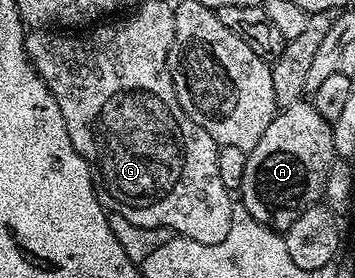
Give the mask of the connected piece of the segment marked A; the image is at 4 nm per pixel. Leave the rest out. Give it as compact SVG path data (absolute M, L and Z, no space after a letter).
M297 101L291 103L289 107L277 110L276 115L270 121L270 125L266 125L266 133L262 133L262 137L258 141L258 145L254 145L254 149L248 152L248 160L246 161L246 174L242 176L242 185L238 192L239 202L250 213L250 217L254 217L254 221L258 221L262 225L272 228L273 231L285 232L294 221L298 221L298 217L310 206L319 204L324 194L324 186L326 185L326 177L330 173L334 160L337 158L334 149L334 141L332 140L332 124L325 121L322 113L318 113L316 106L310 101Z

